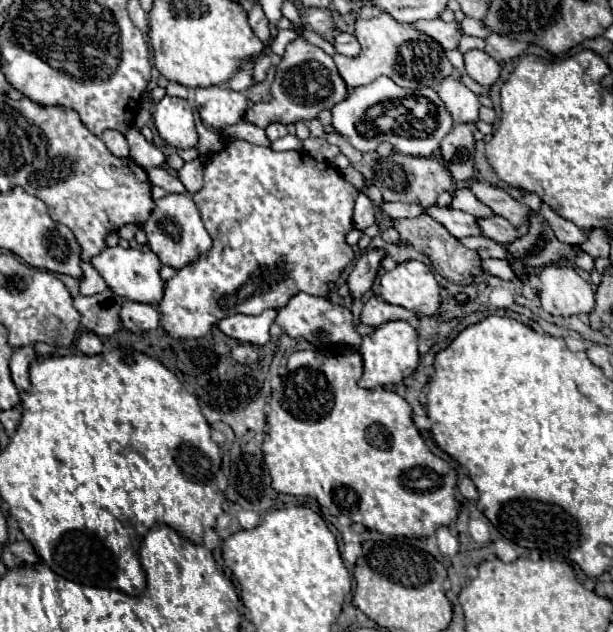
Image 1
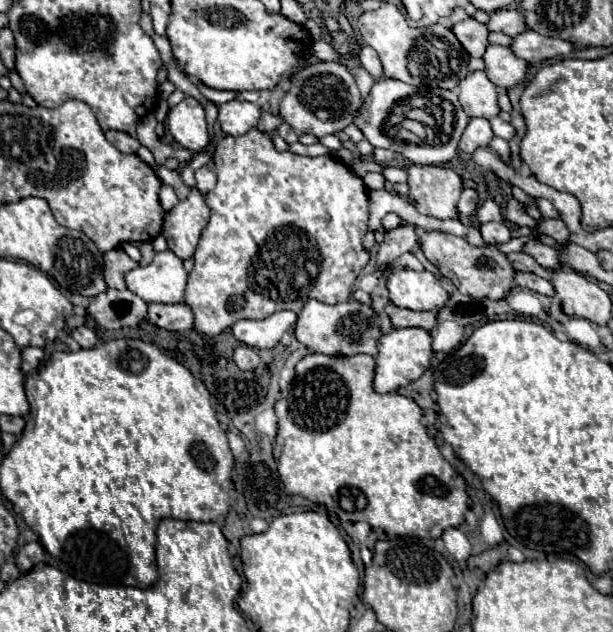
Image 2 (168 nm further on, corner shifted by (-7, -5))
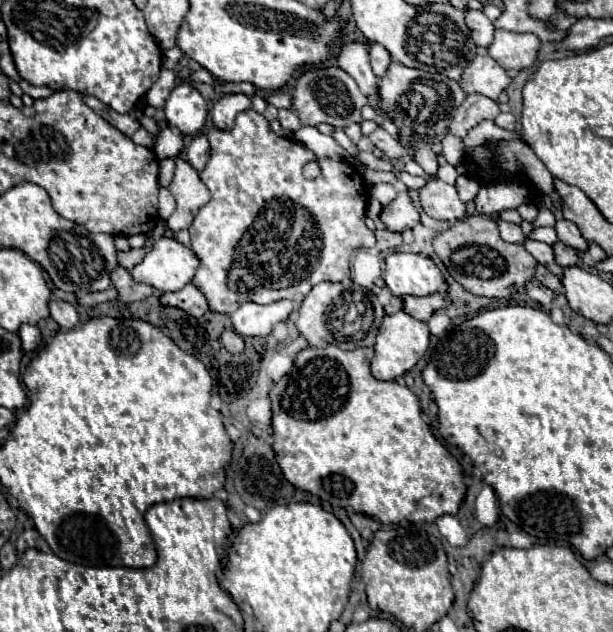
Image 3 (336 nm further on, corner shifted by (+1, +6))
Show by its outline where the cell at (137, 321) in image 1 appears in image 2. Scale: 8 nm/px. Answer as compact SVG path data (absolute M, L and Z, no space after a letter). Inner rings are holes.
M149 304L147 320L171 332L183 332L193 326L193 312L181 304Z

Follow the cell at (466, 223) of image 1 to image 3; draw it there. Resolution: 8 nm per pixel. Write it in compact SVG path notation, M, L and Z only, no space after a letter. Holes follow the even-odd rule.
M495 217L495 221L497 221L499 229L501 229L501 239L503 239L503 241L509 241L509 243L515 243L515 245L523 245L523 243L525 243L525 233L521 231L519 225L501 221L499 217Z

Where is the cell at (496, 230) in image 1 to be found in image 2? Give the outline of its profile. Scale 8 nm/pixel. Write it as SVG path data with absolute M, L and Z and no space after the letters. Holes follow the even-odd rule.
M535 238L529 240L523 246L523 252L529 254L529 256L533 256L543 268L551 268L551 270L559 268L559 256L557 256L557 252L553 248L549 248L549 246L545 246L543 242L535 240Z

